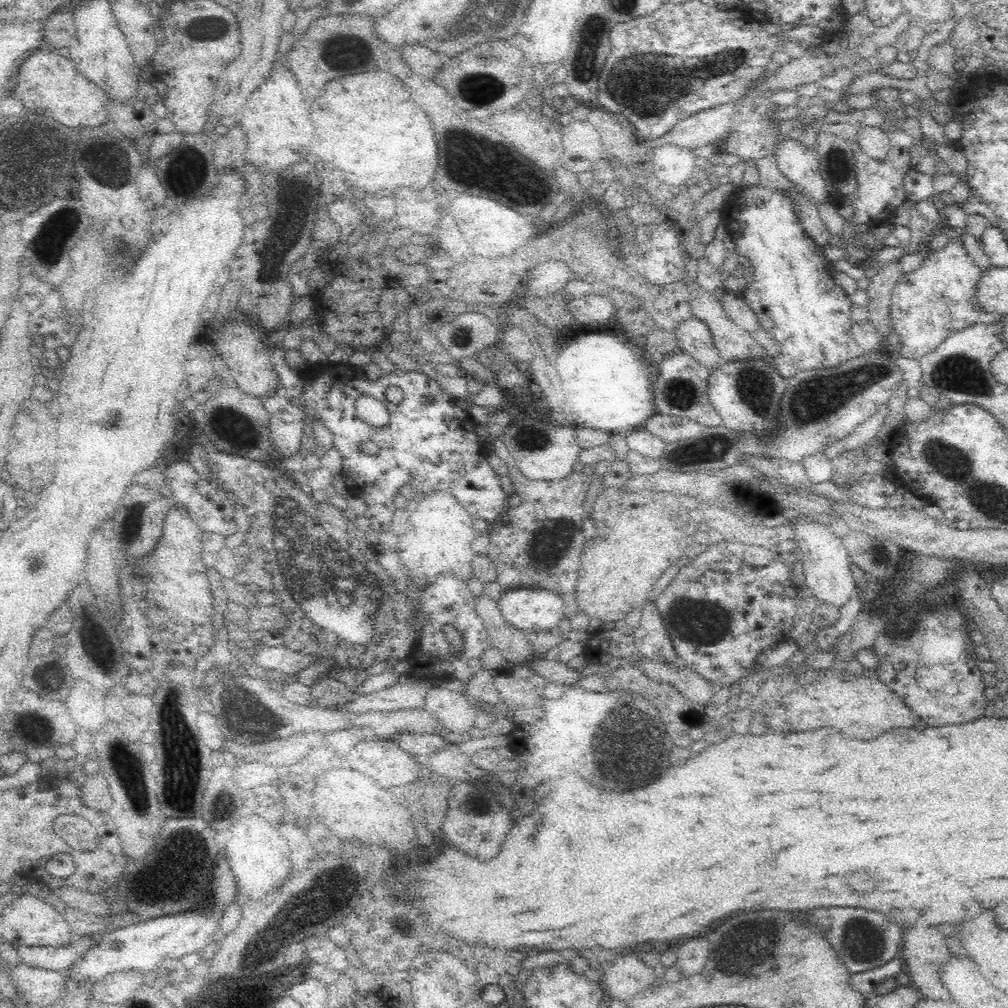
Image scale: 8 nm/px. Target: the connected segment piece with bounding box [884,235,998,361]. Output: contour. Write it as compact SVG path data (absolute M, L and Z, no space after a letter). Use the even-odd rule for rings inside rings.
M961 235L954 240L948 240L944 248L932 250L932 272L928 272L928 264L924 268L920 266L914 272L903 274L894 287L891 296L894 330L888 336L884 347L893 357L918 361L924 355L930 354L950 334L978 323L992 324L998 321L992 312L984 312L982 308L975 306L981 270L968 255ZM916 272L922 276L916 276Z

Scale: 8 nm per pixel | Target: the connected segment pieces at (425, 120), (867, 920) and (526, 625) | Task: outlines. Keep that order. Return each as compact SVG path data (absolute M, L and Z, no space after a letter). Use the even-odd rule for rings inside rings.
M370 70L364 74L346 74L328 82L326 92L316 98L314 110L310 110L314 122L312 152L318 158L334 162L346 176L346 180L362 188L364 192L376 194L380 190L394 190L396 186L428 184L438 168L438 144L434 138L432 122L426 112L412 100L412 94L404 84L388 72Z
M816 908L806 914L808 920L826 926L826 939L836 950L836 955L844 961L851 974L885 965L894 958L901 956L900 926L894 924L886 914L866 908Z
M518 588L503 592L497 605L504 619L526 634L564 627L565 601L542 588Z

